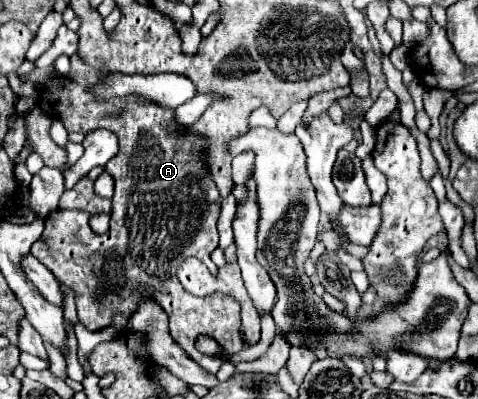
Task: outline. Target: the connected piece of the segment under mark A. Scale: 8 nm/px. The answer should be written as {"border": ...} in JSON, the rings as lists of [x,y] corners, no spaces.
{"border":[[[76,54],[72,56],[70,78],[50,78],[50,74],[40,68],[34,68],[30,74],[30,80],[42,86],[40,108],[60,118],[68,132],[106,128],[118,136],[118,154],[104,166],[114,178],[110,230],[106,234],[95,234],[89,225],[88,212],[56,210],[46,218],[46,228],[32,246],[32,254],[46,264],[58,280],[74,290],[78,318],[88,330],[108,328],[114,314],[130,318],[140,298],[150,294],[168,314],[174,342],[200,368],[216,374],[226,358],[196,352],[194,340],[200,334],[208,334],[218,342],[222,352],[240,352],[240,306],[222,292],[198,298],[186,292],[176,278],[178,266],[188,256],[202,260],[214,276],[218,272],[210,254],[218,248],[216,220],[220,216],[222,198],[202,164],[202,144],[196,136],[188,134],[184,126],[174,124],[172,110],[150,100],[138,96],[100,100],[92,96],[88,88],[94,80],[100,80],[100,76],[102,72],[88,68]]]}

